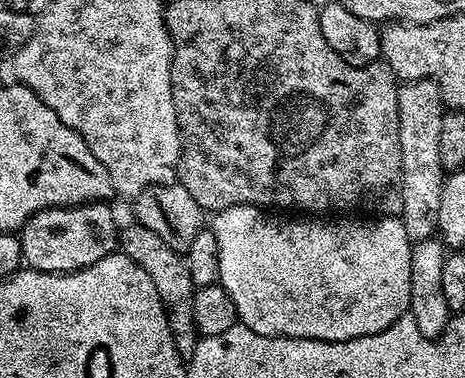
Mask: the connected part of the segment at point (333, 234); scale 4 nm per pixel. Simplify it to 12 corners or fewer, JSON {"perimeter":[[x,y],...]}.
{"perimeter":[[213,215],[264,336],[347,342],[409,311],[401,217]]}

